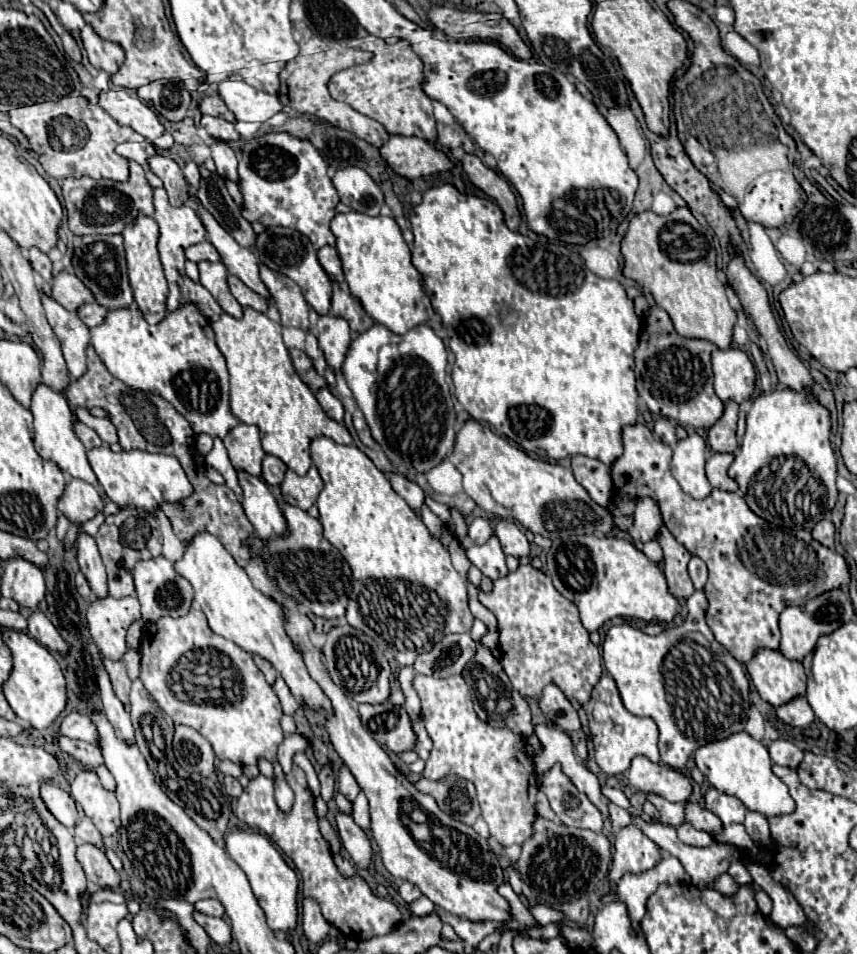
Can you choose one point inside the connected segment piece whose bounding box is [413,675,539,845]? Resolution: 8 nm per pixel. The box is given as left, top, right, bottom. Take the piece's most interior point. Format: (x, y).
(495, 760)

